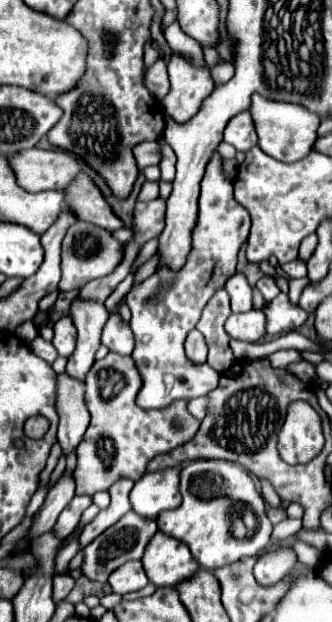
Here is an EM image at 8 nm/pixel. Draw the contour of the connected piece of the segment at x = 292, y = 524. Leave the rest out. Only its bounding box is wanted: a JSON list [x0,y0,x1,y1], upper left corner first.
[261,518,302,554]

